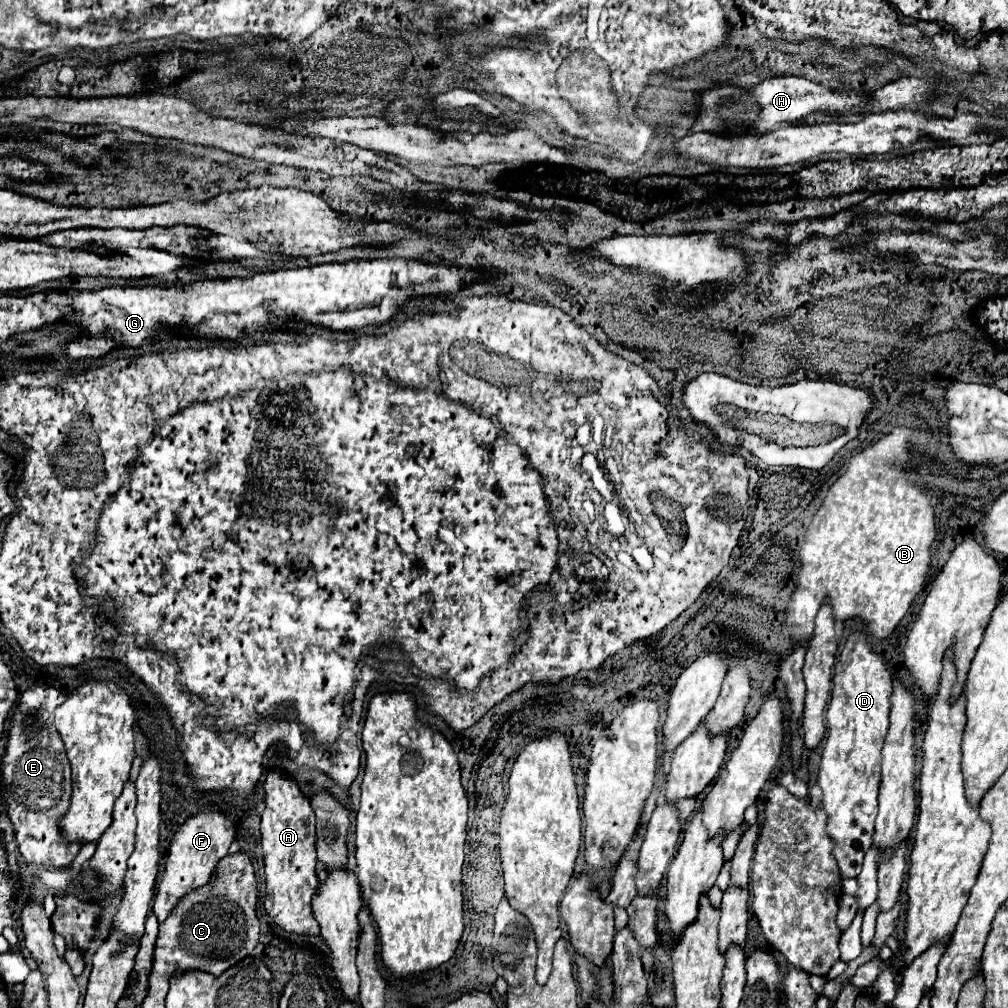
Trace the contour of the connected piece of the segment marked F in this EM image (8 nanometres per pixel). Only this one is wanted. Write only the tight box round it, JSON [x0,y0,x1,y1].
[152,811,234,923]

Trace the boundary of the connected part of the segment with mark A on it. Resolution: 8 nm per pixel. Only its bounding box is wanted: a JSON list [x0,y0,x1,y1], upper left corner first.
[262,769,320,935]

